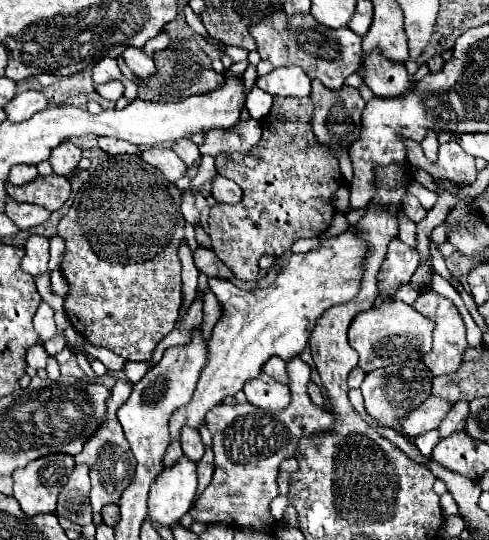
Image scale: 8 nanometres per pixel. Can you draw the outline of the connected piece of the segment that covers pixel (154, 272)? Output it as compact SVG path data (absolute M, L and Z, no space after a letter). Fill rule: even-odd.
M117 154L117 156L103 156L103 158L93 158L91 166L87 170L79 172L81 176L81 186L73 198L73 204L69 208L69 212L61 218L59 226L57 226L57 234L67 242L67 252L61 264L61 272L69 284L69 292L65 296L65 312L67 318L71 322L71 326L85 336L91 344L95 346L103 346L109 348L111 352L123 356L125 360L151 360L151 354L155 350L155 346L159 344L161 338L165 338L177 322L179 316L179 306L181 306L181 262L177 256L177 250L181 246L181 242L185 240L185 218L181 214L181 196L183 192L169 180L165 180L165 176L149 166L147 162L143 162L143 158L139 154Z

